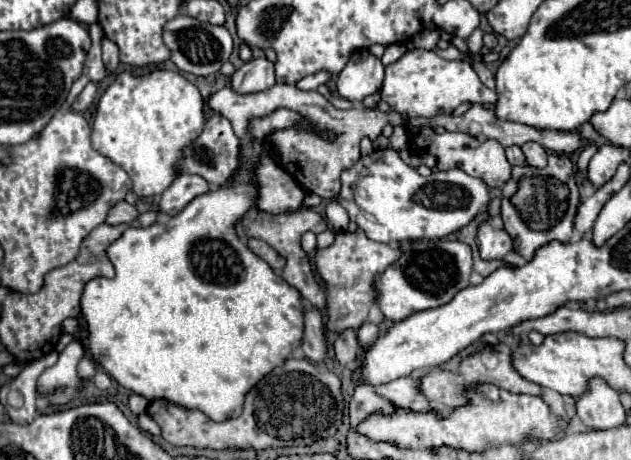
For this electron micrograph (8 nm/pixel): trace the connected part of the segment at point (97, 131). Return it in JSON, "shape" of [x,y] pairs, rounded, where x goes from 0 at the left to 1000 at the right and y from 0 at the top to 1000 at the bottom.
{"shape":[[[247,150],[222,167],[193,154],[155,220],[146,320],[203,376],[219,428],[254,424],[279,389],[276,350],[288,341],[288,320],[323,276],[320,228],[317,198],[282,154]]]}

